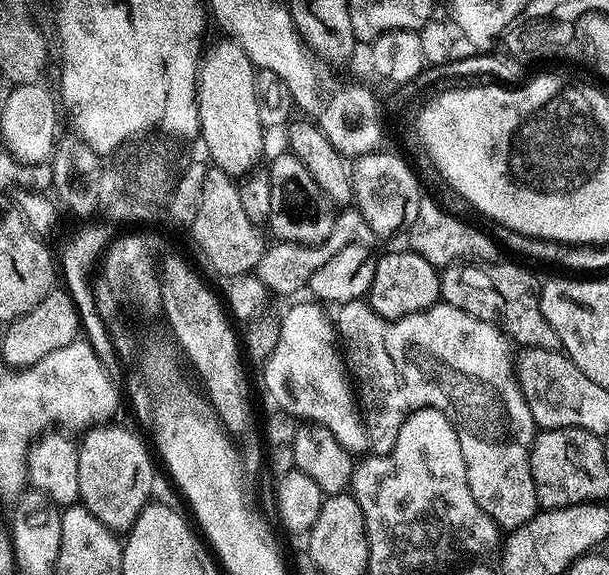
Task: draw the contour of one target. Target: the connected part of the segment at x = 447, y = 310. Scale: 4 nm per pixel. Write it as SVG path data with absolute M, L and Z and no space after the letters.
M366 301L343 303L337 311L336 334L349 374L356 380L356 398L368 429L370 451L375 455L387 455L394 448L400 425L404 425L408 416L418 409L418 395L422 395L425 407L434 407L438 404L438 395L450 395L450 389L470 391L472 421L476 421L476 429L458 436L468 473L468 489L472 489L476 505L480 505L480 509L506 533L516 530L538 514L540 508L530 468L530 446L534 443L536 424L514 377L511 340L502 334L501 329L441 301L427 311L412 313L403 319L380 317Z

